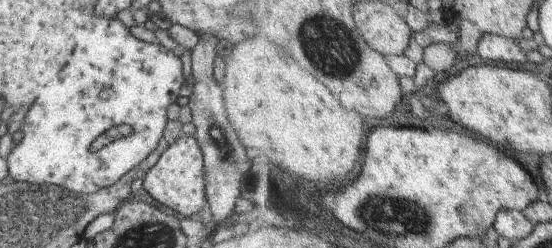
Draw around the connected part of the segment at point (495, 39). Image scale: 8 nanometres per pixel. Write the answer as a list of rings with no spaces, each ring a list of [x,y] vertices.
[[[485,34],[478,45],[478,55],[489,62],[501,64],[525,64],[528,62],[525,50],[516,40],[497,34]]]

